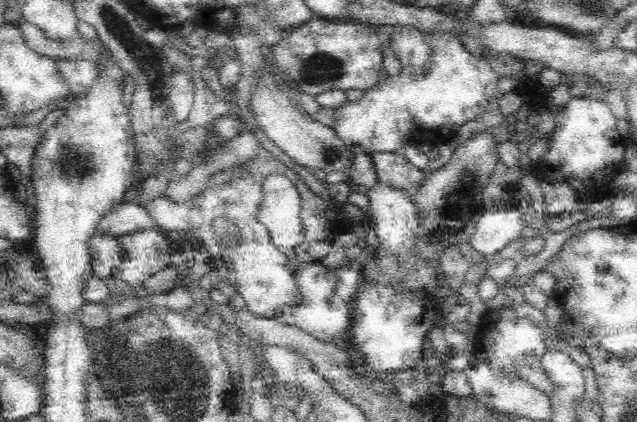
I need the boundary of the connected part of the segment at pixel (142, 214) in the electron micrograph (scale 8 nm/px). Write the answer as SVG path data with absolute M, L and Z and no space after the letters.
M122 201L115 204L114 208L98 221L95 232L119 237L149 228L155 228L155 224L147 210L132 201Z

